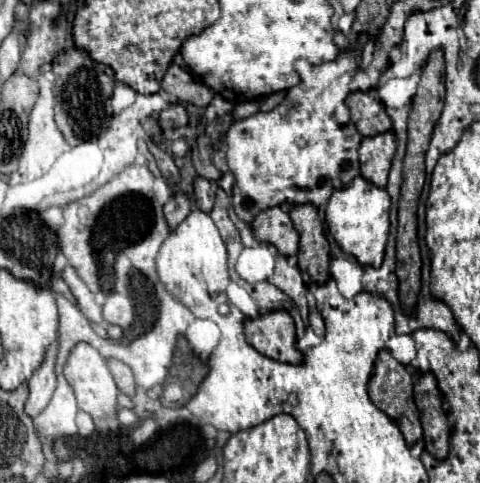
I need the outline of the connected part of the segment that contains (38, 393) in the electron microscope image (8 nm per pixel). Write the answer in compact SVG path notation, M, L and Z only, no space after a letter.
M51 344L49 352L45 356L45 362L29 380L29 396L27 396L27 402L25 402L25 414L29 418L35 418L47 406L47 402L51 400L51 394L57 386L55 372L53 372L55 350L57 350L57 344Z

